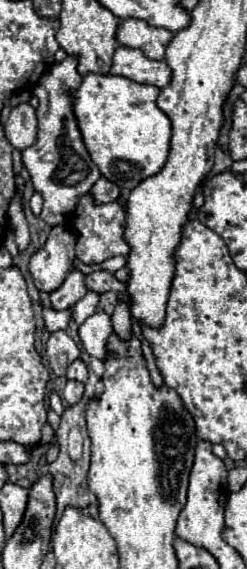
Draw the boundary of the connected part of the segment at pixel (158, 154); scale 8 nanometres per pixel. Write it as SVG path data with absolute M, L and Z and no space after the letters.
M87 74L81 88L71 90L73 112L83 142L99 172L121 190L135 188L141 180L157 174L169 154L171 122L155 106L159 88L137 84L123 76Z

